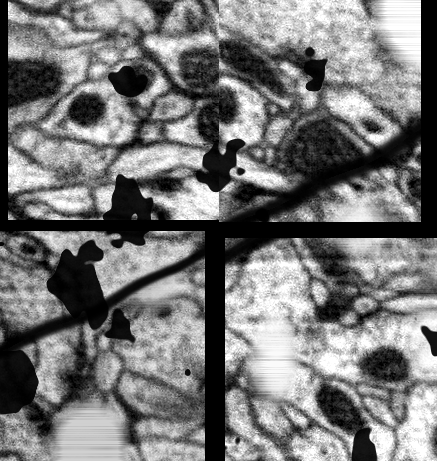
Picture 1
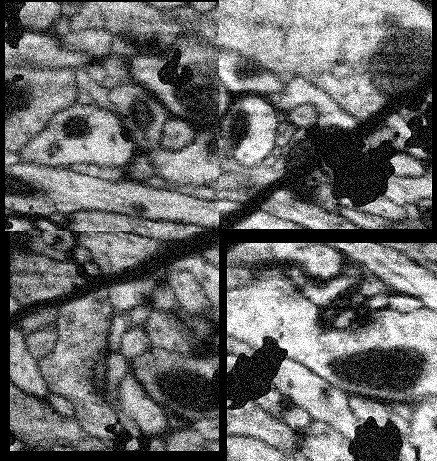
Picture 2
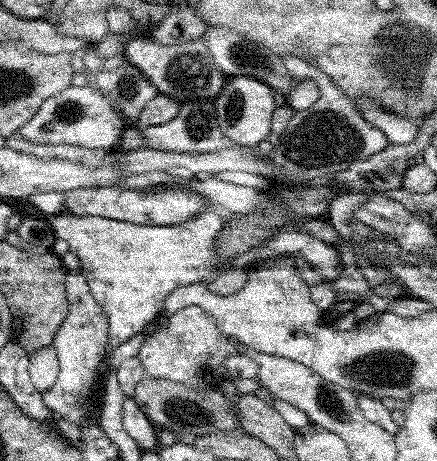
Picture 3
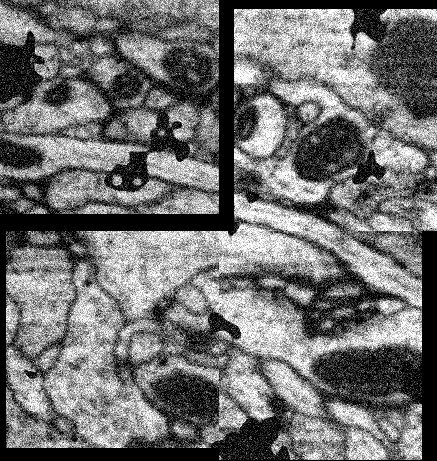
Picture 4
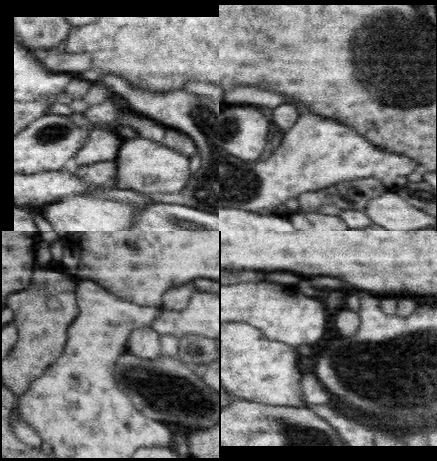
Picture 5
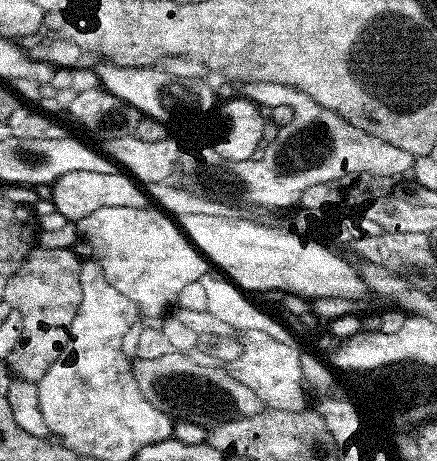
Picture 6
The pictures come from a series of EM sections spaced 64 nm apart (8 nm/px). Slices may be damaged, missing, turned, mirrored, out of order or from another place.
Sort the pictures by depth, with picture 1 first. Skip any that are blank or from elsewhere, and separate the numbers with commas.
1, 3, 2, 4, 6, 5

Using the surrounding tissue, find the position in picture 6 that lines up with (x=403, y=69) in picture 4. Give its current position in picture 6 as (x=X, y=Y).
(x=383, y=66)

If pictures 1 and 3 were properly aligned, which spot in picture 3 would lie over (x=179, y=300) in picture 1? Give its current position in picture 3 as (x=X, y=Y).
(x=198, y=310)

